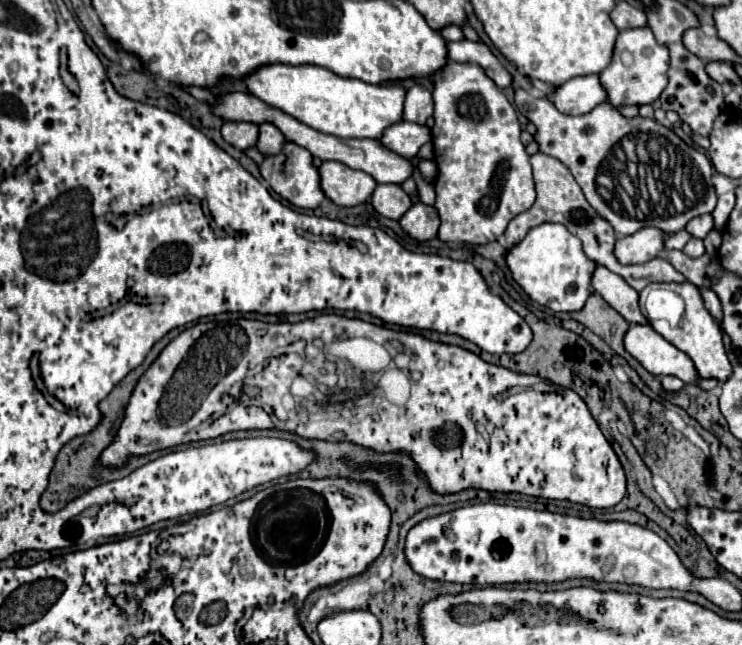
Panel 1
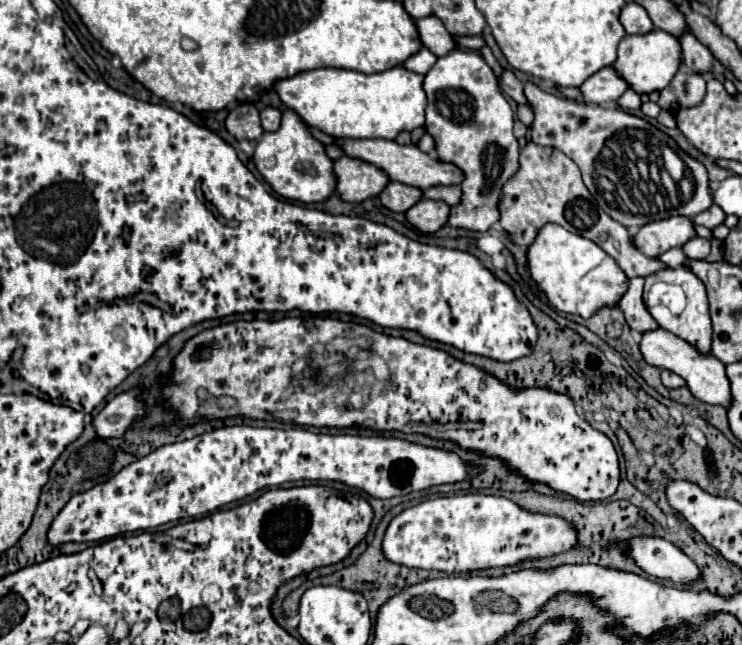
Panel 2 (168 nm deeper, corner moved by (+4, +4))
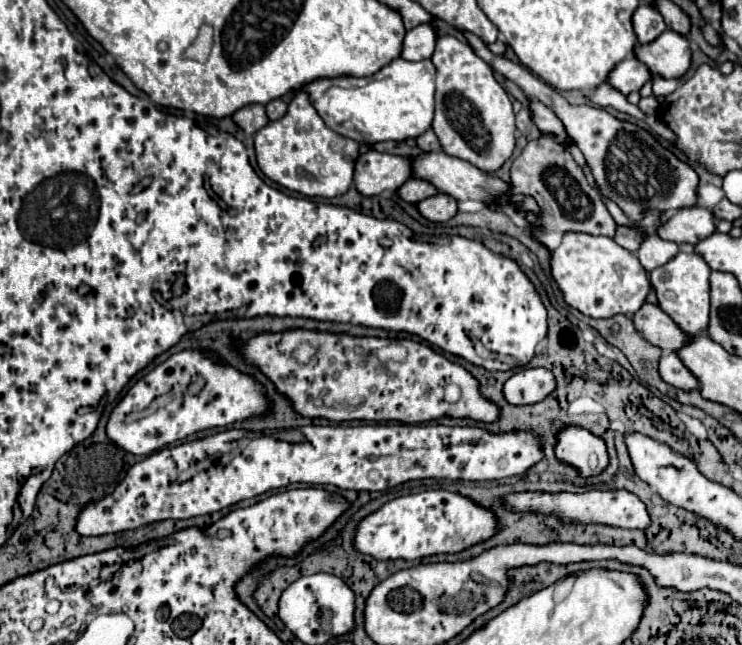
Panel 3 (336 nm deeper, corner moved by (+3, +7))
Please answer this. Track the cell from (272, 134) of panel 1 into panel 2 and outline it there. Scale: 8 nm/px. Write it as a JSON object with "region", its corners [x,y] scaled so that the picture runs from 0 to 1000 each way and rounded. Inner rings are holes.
{"region":[[[358,164],[358,167],[353,167],[350,183],[353,183],[353,198],[356,198],[358,205],[369,205],[369,202],[375,202],[375,195],[377,195],[380,174],[377,174],[375,167]]]}

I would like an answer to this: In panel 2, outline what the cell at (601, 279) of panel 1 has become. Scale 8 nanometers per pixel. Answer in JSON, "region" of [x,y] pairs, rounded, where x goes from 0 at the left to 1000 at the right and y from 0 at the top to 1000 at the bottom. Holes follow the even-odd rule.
{"region":[[[857,428],[849,434],[849,443],[844,450],[844,456],[838,459],[833,478],[841,484],[844,490],[844,499],[852,512],[868,518],[868,515],[876,515],[876,512],[884,512],[887,509],[887,499],[876,490],[873,478],[868,474],[865,468],[865,447],[868,447],[868,431],[865,428]]]}

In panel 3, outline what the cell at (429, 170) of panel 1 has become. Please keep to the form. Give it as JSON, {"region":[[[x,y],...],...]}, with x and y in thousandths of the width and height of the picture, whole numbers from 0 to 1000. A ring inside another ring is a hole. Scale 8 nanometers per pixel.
{"region":[[[565,39],[565,42],[554,45],[546,54],[540,88],[549,95],[578,91],[584,85],[584,76],[586,76],[586,60],[589,60],[589,54],[578,39]]]}

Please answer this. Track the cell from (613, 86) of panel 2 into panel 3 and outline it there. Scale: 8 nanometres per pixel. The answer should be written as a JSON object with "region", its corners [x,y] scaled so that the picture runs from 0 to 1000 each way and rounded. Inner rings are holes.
{"region":[[[848,88],[826,104],[826,110],[818,119],[818,129],[829,141],[848,147],[850,141],[861,141],[867,129],[875,122],[877,122],[877,113],[869,107],[869,101],[864,101],[864,95],[858,95],[856,88]]]}

